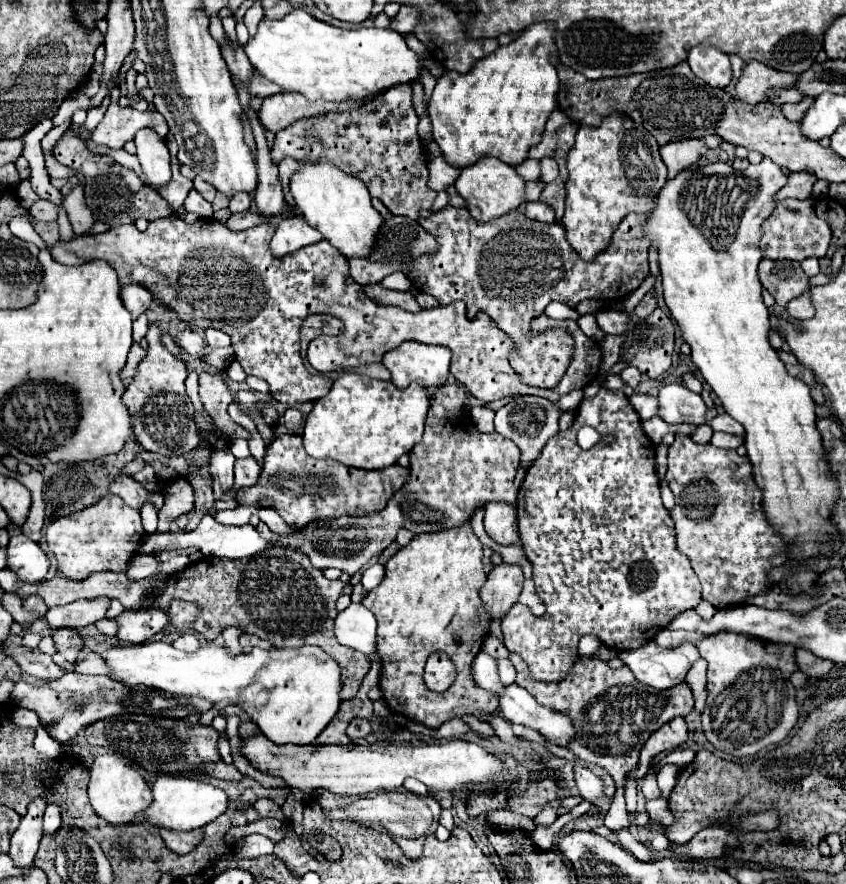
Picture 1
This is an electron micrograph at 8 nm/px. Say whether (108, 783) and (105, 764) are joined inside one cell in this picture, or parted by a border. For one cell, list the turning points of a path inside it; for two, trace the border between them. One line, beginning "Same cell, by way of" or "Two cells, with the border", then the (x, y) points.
Same cell, by way of (105, 774)

